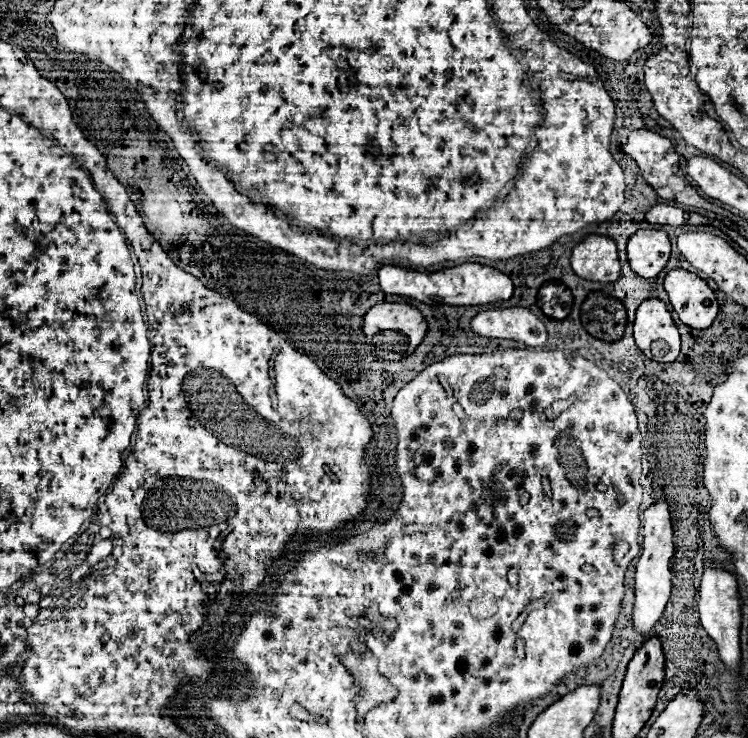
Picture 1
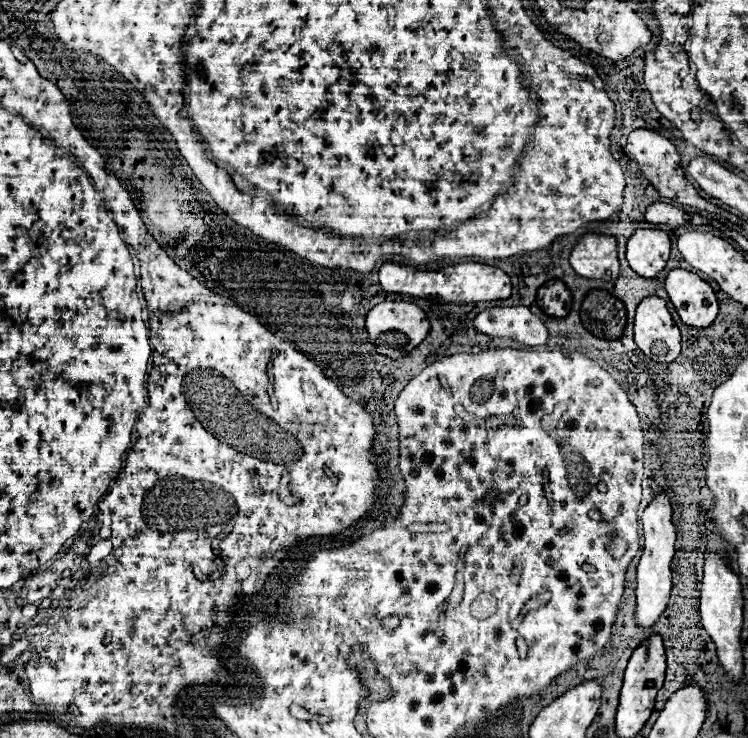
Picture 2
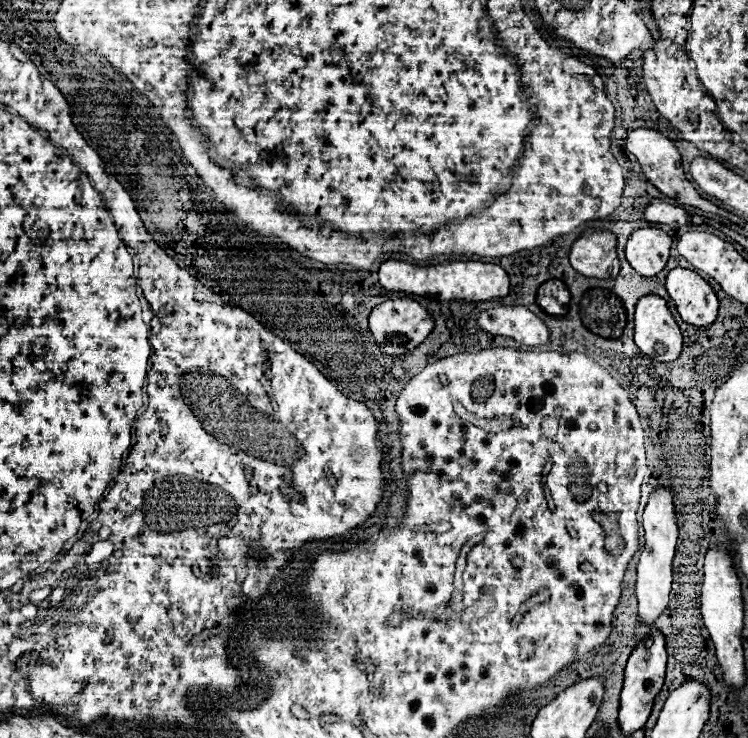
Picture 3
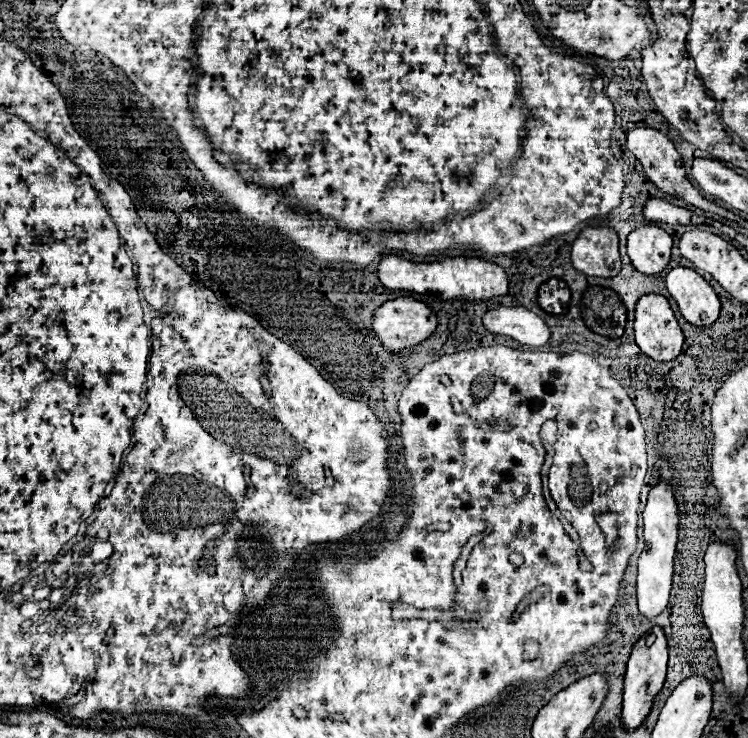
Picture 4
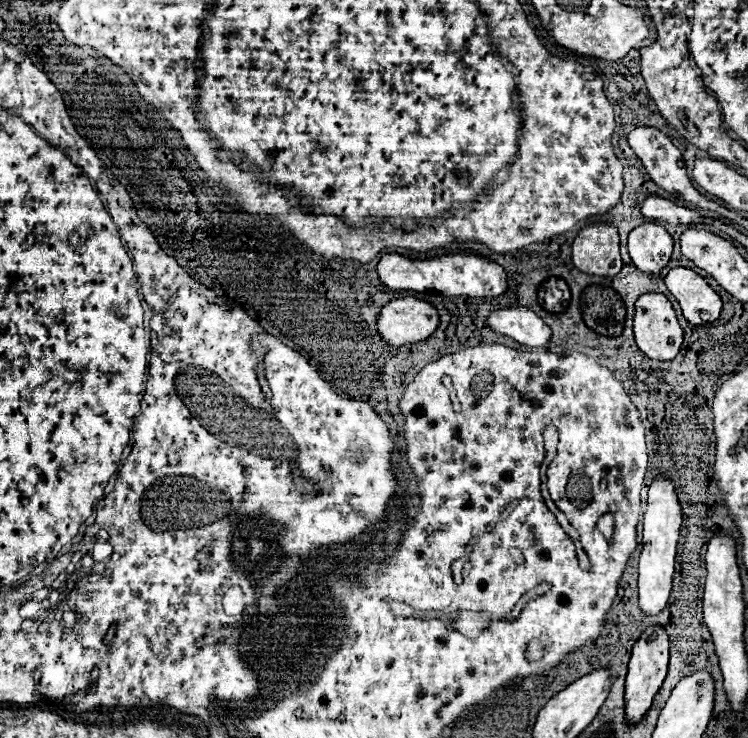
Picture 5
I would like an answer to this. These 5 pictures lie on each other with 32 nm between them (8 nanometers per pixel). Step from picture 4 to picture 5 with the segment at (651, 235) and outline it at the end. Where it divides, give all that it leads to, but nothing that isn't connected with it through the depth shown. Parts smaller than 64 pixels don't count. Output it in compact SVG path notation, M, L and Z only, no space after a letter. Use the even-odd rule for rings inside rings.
M642 224L628 234L628 252L640 272L656 274L670 262L672 236L658 224Z

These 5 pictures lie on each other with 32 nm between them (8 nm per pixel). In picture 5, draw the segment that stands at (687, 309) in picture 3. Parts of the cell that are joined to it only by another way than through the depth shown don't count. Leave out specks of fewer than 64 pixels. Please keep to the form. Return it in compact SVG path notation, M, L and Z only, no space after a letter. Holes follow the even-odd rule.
M672 268L664 278L668 290L678 300L684 318L694 326L706 326L718 320L722 310L720 296L710 284L690 268Z

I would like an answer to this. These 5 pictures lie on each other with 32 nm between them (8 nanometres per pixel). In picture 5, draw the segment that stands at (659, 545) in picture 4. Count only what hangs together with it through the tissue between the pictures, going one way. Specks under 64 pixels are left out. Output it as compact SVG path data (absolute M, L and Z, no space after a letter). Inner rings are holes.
M656 476L648 490L648 504L644 512L644 548L638 564L638 604L640 604L640 610L648 616L660 614L668 604L670 590L672 590L680 524L682 524L682 512L680 512L674 486L668 478Z

